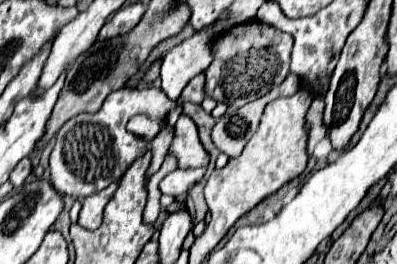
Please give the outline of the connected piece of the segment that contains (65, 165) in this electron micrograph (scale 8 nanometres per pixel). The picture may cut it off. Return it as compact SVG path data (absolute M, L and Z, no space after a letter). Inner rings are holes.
M121 87L111 91L97 113L81 113L59 129L57 143L49 159L53 187L61 195L85 199L107 185L117 183L133 161L151 147L151 143L135 139L135 135L125 129L129 119L135 115L151 115L151 119L159 119L159 123L165 125L169 113L175 109L177 101L169 101L167 95L163 95L163 91L157 87Z

